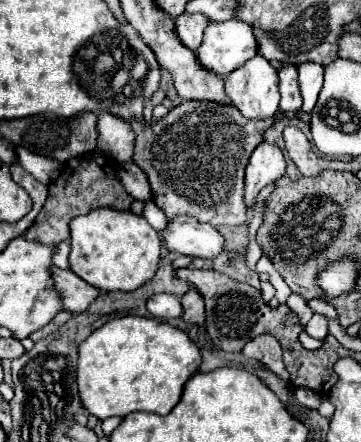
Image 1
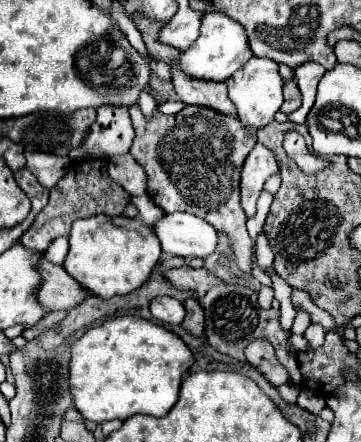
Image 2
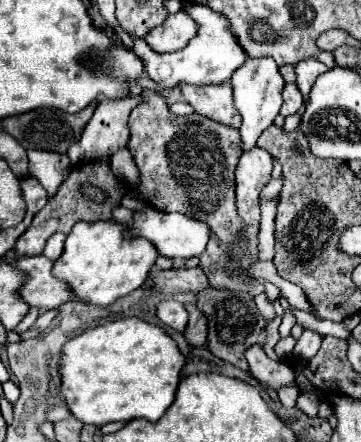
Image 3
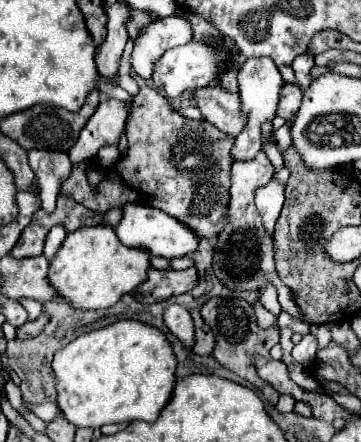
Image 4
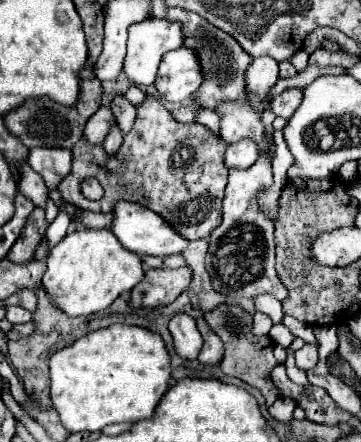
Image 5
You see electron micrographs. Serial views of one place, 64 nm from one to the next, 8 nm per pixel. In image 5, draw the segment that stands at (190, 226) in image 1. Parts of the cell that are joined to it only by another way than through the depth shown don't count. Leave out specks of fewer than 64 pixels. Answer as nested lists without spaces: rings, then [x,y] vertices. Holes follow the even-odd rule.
[[[120,200],[120,204],[116,204],[114,208],[114,224],[112,224],[112,232],[114,236],[122,242],[124,248],[140,254],[140,256],[172,256],[172,254],[182,254],[188,246],[188,240],[184,236],[180,236],[160,214],[152,212],[150,208],[142,206],[142,204],[134,204],[134,202],[124,202]]]

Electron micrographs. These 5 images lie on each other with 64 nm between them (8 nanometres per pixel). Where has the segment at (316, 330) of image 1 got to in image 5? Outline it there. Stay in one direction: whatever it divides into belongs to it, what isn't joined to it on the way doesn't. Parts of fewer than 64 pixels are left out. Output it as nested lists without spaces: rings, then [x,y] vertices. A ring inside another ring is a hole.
[[[304,344],[300,350],[294,352],[296,358],[296,366],[302,370],[312,370],[318,364],[318,352],[316,352],[316,344]]]

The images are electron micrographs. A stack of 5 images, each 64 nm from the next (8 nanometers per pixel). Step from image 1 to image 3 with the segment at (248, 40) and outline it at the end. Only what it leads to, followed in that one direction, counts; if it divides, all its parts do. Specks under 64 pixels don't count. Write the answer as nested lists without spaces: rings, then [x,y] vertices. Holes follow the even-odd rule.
[[[188,4],[186,12],[198,22],[200,30],[196,34],[196,38],[182,50],[170,52],[170,54],[156,54],[146,42],[144,38],[132,36],[134,40],[134,52],[136,56],[140,56],[140,60],[144,60],[144,70],[146,74],[158,82],[162,88],[176,88],[182,82],[188,84],[222,84],[226,80],[230,80],[232,72],[236,68],[240,68],[244,64],[244,60],[248,58],[248,54],[244,52],[244,48],[238,42],[238,36],[232,28],[232,24],[218,12],[202,6],[202,4]]]

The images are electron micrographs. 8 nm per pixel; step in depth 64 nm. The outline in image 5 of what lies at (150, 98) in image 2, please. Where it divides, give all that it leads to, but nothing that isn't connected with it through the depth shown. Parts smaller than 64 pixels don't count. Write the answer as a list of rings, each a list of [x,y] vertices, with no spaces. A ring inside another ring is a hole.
[[[102,104],[102,108],[88,120],[82,138],[92,146],[102,144],[106,140],[108,132],[112,130],[112,126],[116,126],[116,116],[112,112],[112,106],[110,104]]]

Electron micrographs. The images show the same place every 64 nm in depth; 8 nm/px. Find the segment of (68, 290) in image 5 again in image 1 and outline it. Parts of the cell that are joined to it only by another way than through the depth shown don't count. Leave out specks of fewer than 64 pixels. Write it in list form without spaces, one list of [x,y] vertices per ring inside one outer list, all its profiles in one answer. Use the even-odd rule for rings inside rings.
[[[96,208],[84,216],[76,216],[70,222],[72,230],[72,250],[70,250],[70,268],[82,280],[96,286],[102,292],[132,292],[146,282],[158,270],[162,240],[158,232],[146,222],[144,216],[138,216],[130,210],[116,208]]]

